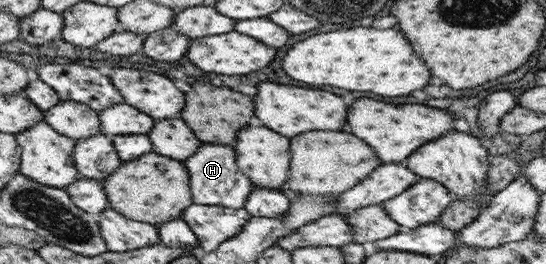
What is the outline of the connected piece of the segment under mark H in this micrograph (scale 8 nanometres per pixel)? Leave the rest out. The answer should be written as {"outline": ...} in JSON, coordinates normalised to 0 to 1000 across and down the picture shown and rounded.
{"outline":[[[370,542],[363,572],[335,610],[350,659],[350,731],[359,777],[410,777],[425,792],[449,792],[465,705],[438,640],[430,561],[407,542]]]}

